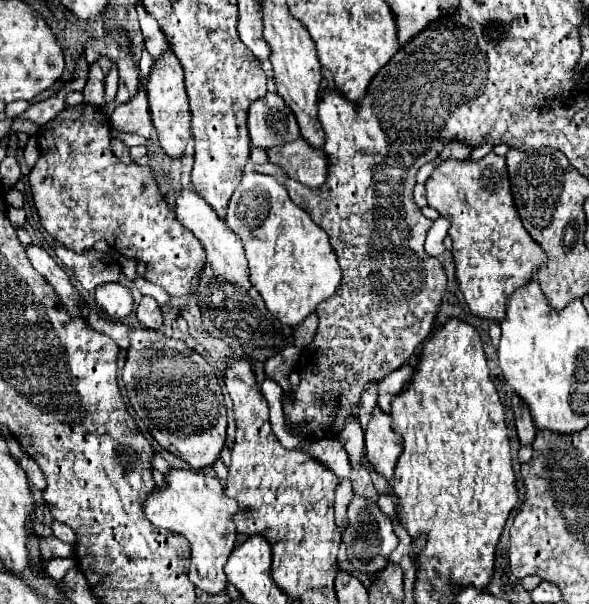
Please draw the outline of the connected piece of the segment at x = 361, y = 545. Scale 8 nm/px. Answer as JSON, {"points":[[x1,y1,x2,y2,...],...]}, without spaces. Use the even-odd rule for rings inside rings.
{"points":[[353,496,349,508,347,508,347,516,349,516,349,528,343,532,343,540,347,544,347,558,349,564,353,566,353,570,363,572,363,574,377,574,387,566,387,558,389,554,397,548,399,540,393,534,391,528,391,520,379,510,377,504,363,500,361,496]]}

